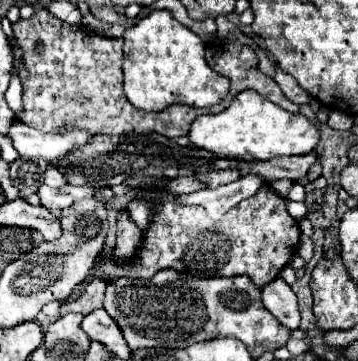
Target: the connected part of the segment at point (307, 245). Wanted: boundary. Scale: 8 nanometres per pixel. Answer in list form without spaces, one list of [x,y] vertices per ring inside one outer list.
[[[300,234],[300,244],[298,244],[298,254],[304,258],[304,262],[308,262],[314,254],[314,244],[306,234]]]

